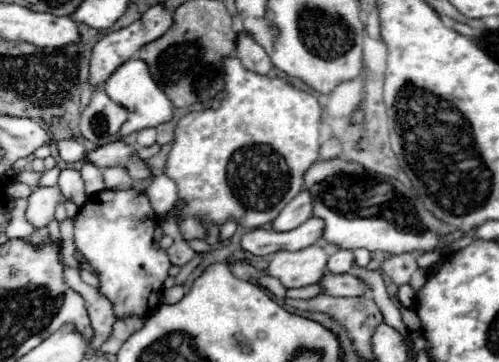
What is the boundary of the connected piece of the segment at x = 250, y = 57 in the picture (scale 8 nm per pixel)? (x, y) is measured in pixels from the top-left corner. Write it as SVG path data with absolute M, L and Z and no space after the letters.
M240 32L238 34L238 44L236 44L236 56L240 58L240 62L258 74L268 74L272 70L272 62L266 54L266 50L248 34L248 32Z

